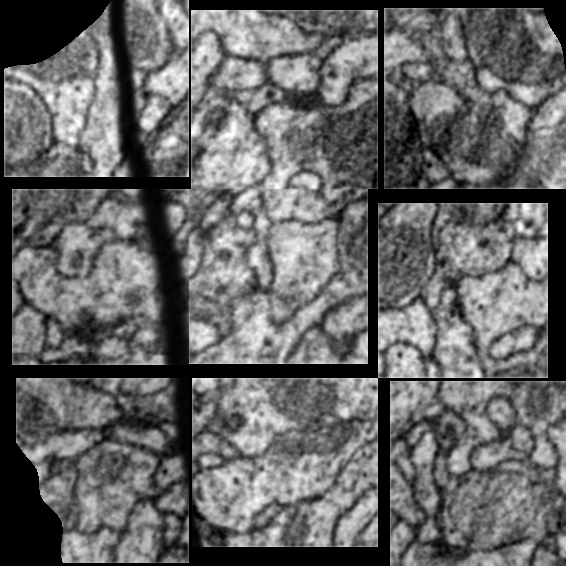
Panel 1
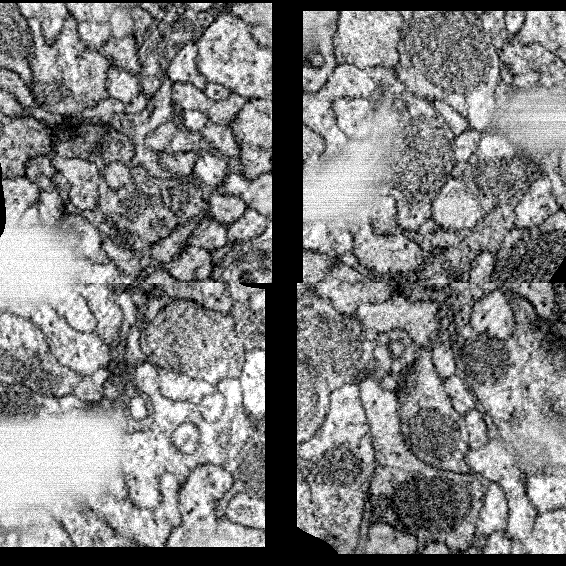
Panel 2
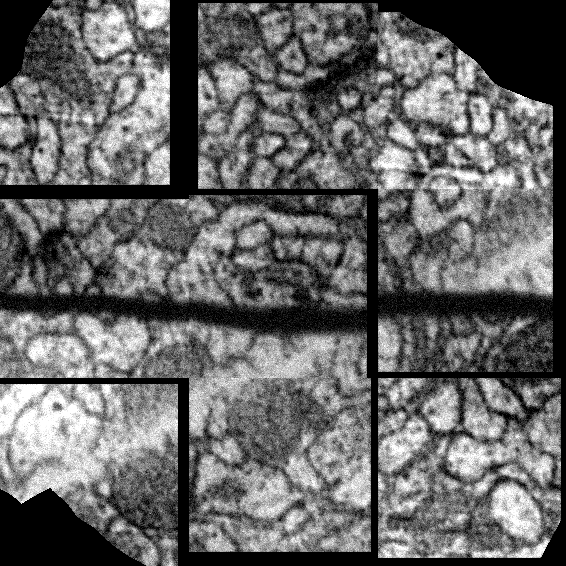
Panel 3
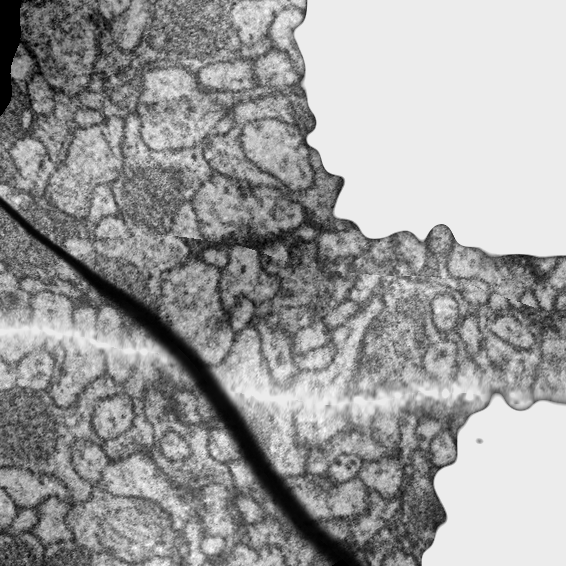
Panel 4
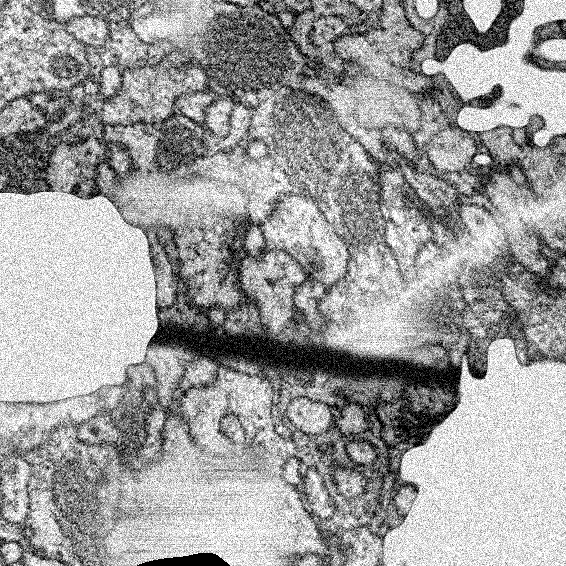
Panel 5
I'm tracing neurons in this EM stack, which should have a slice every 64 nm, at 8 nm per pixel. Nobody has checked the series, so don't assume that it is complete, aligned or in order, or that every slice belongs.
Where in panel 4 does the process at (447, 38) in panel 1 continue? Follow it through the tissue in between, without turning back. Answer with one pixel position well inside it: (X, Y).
(40, 93)

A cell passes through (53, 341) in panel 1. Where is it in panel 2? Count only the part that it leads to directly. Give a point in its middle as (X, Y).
(29, 217)

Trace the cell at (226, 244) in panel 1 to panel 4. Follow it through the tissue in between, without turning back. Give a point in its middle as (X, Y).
(308, 293)

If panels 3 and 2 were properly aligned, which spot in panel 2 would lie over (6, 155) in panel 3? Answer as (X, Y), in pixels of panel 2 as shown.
(104, 285)

